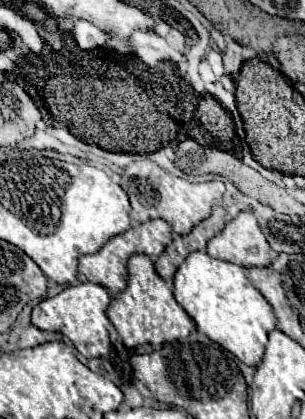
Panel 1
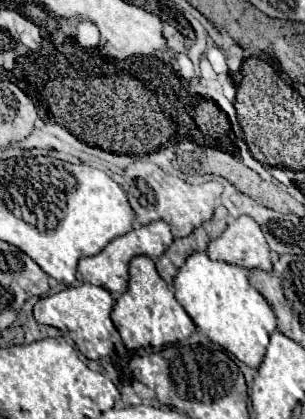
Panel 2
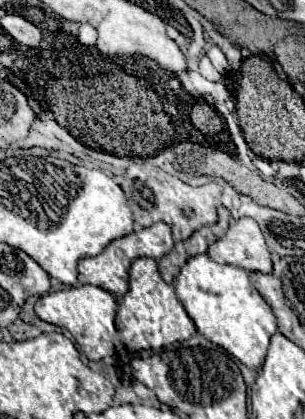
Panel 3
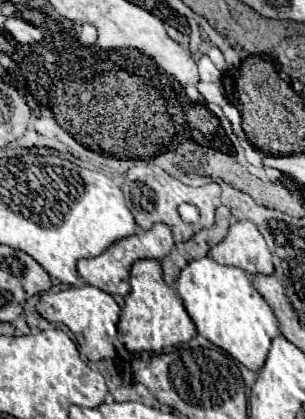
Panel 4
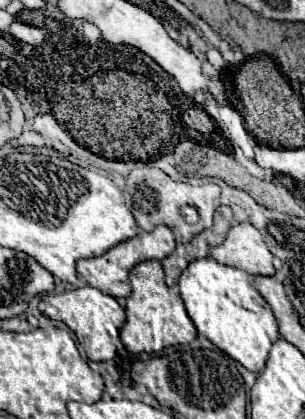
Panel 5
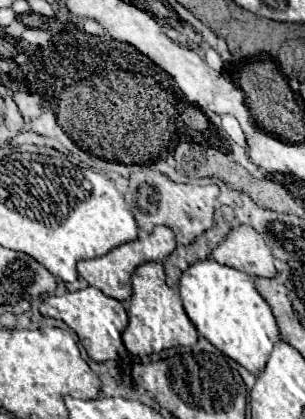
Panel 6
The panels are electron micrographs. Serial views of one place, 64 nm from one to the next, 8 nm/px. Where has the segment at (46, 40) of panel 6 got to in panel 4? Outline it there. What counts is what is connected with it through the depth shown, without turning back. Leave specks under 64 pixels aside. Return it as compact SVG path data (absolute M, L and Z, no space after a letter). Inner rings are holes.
M8 18L8 22L6 22L6 32L10 32L12 34L12 38L16 38L20 44L34 44L34 42L40 42L42 40L42 32L36 28L36 26L32 26L32 24L28 24L28 22L24 22L22 18Z

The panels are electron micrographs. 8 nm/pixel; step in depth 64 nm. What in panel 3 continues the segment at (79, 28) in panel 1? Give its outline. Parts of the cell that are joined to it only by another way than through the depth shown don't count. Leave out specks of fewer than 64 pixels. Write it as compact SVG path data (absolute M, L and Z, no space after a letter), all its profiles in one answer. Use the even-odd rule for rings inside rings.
M80 24L80 44L84 46L94 46L96 44L96 28L90 24Z

